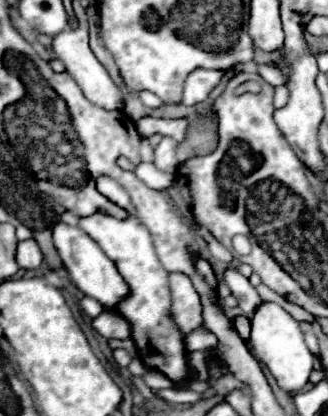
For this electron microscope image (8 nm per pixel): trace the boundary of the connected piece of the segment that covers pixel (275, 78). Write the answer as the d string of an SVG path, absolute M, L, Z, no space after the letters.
M255 64L255 72L261 74L269 84L273 86L281 86L281 84L287 84L287 76L283 70L279 68L273 68L273 66L267 66L267 64Z

